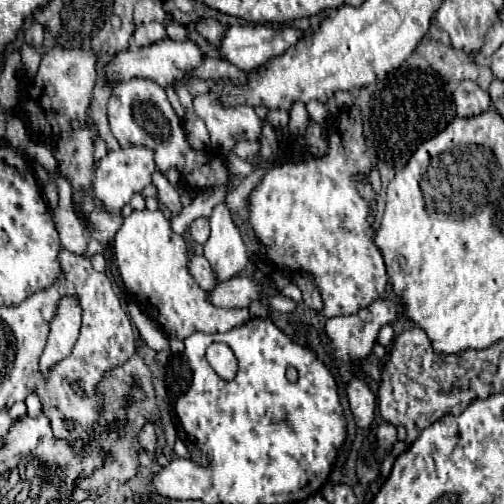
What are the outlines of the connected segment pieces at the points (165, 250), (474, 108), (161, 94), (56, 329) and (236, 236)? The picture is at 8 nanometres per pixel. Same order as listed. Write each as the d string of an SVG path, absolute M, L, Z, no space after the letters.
M160 209L132 211L118 229L112 247L124 287L138 297L140 307L168 337L184 339L194 331L226 333L250 319L248 309L214 307L208 301L208 293L194 283L188 271L190 249L184 237L172 231L170 219Z
M462 81L454 91L454 105L458 117L472 117L490 107L490 97L478 83Z
M130 79L130 81L122 81L122 83L114 85L110 101L108 101L108 121L110 121L110 131L118 139L120 147L138 143L138 145L146 145L146 147L154 149L158 171L164 173L170 167L178 167L184 173L186 183L198 191L226 183L228 171L226 171L224 159L220 155L216 155L216 159L212 159L208 153L194 151L188 145L186 133L184 133L174 109L170 107L168 99L166 99L166 91L160 85L156 85L154 81Z
M74 295L60 297L54 319L50 323L48 345L40 359L42 373L46 373L54 363L64 359L72 351L72 347L78 339L80 319L82 319L82 309L80 309L78 299L74 299Z
M218 203L214 207L210 227L212 233L204 245L204 257L210 261L220 279L230 279L246 267L248 253L226 203Z

